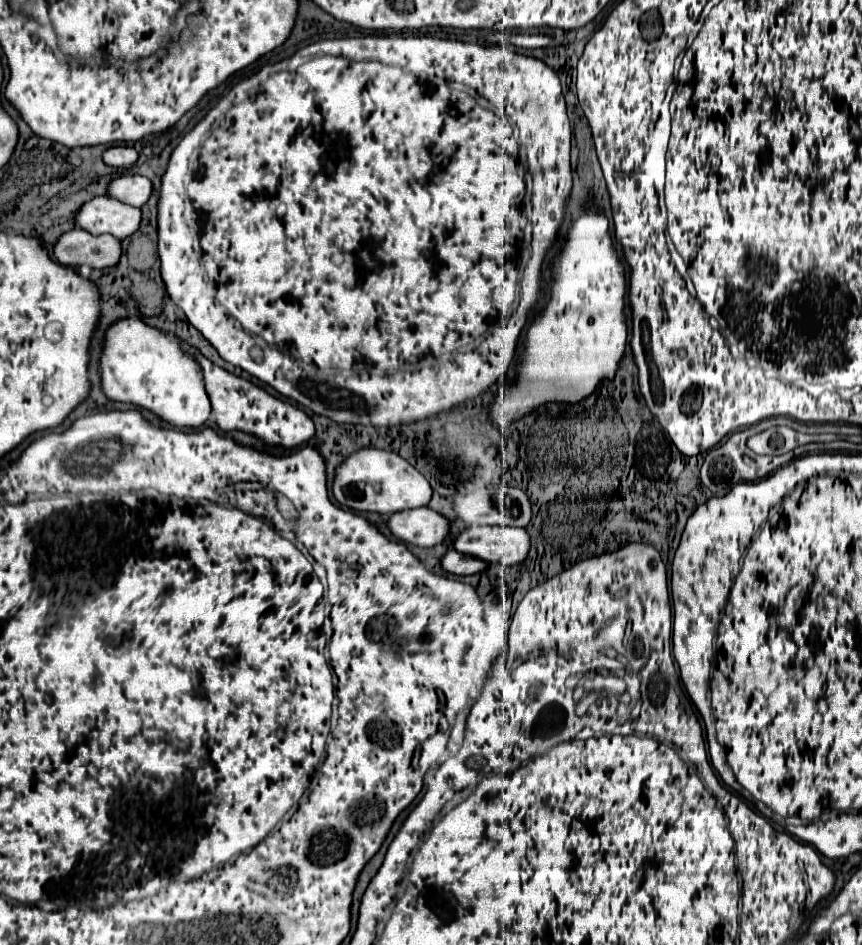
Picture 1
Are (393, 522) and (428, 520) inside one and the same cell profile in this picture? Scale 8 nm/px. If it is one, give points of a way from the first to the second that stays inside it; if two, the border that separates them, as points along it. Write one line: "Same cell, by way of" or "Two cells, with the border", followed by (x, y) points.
Same cell, by way of (410, 529)

